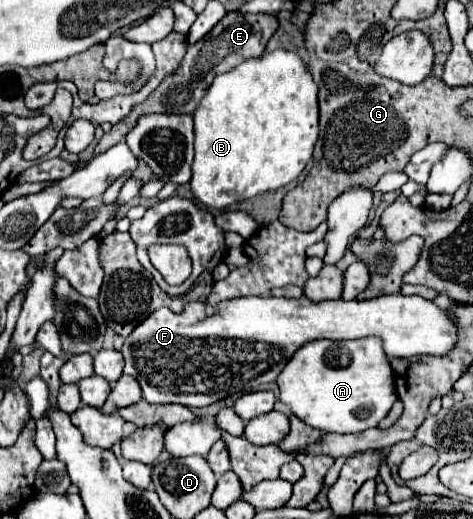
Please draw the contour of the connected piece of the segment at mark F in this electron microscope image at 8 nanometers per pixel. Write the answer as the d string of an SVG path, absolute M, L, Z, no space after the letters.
M384 294L372 300L324 300L324 302L312 302L310 298L302 296L302 298L274 298L274 296L244 296L244 298L232 298L232 300L224 300L220 302L220 306L210 306L206 302L188 302L188 306L182 312L172 312L170 308L158 308L156 312L152 312L146 320L142 320L132 334L126 338L124 346L122 346L122 354L126 360L124 366L124 374L132 374L144 394L144 400L154 402L154 404L182 404L186 408L204 408L210 406L218 400L224 400L236 392L252 392L258 390L260 384L272 382L280 370L284 368L284 364L292 358L292 354L306 342L316 340L316 338L330 338L330 340L354 340L354 338L364 338L364 336L380 336L384 342L384 352L390 358L408 358L408 356L416 356L416 354L446 354L454 342L456 342L456 328L452 318L448 316L446 310L440 310L438 306L434 306L430 300L424 300L420 296L402 296L402 294Z

